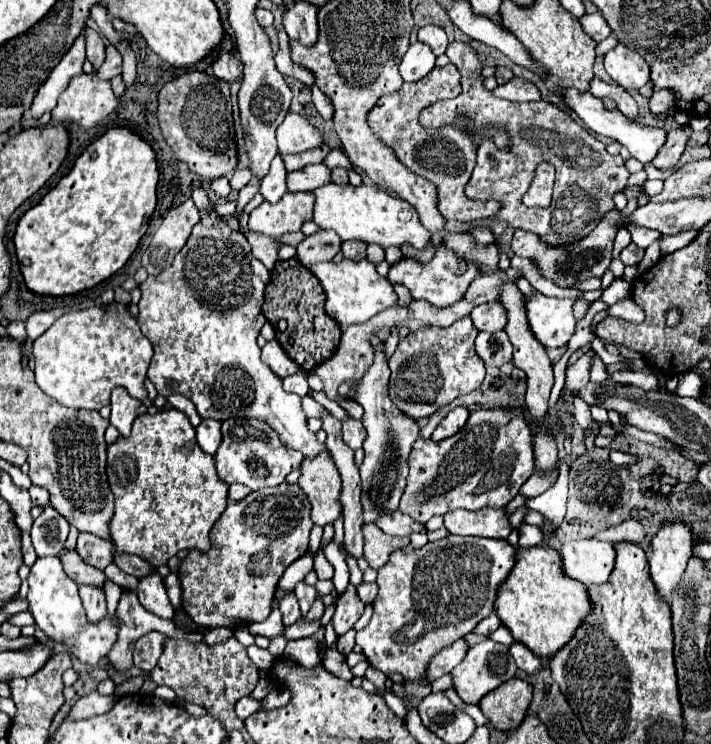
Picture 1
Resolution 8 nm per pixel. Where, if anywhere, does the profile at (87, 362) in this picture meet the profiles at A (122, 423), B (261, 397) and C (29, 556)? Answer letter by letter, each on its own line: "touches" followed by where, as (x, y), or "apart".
A: touches (126, 391)
B: touches (149, 342)
C: apart

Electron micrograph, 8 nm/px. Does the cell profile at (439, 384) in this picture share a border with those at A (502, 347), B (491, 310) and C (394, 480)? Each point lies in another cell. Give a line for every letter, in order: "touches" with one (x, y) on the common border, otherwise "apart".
A: touches (476, 352)
B: touches (473, 324)
C: touches (392, 399)

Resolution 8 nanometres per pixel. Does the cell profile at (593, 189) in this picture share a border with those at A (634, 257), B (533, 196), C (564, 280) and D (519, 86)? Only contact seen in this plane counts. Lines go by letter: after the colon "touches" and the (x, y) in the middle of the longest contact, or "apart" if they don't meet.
A: apart
B: touches (530, 186)
C: touches (563, 245)
D: touches (512, 100)

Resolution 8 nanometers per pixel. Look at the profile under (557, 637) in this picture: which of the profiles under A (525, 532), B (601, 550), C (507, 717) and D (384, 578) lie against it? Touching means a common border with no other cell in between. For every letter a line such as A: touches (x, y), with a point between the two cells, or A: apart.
A: touches (529, 546)
B: touches (565, 574)
C: apart
D: touches (505, 579)

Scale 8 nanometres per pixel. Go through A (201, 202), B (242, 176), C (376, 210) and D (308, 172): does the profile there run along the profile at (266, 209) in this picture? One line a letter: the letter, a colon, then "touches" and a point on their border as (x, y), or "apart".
A: apart
B: apart
C: touches (313, 204)
D: touches (299, 191)

